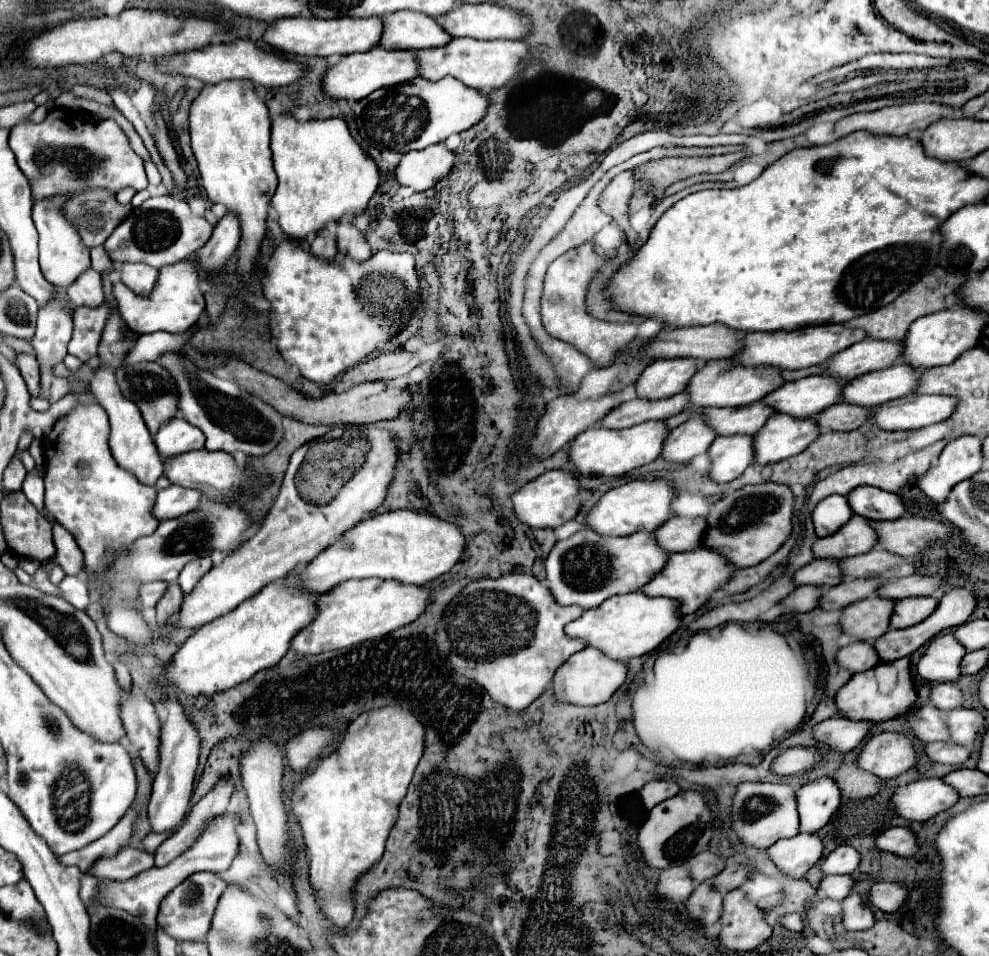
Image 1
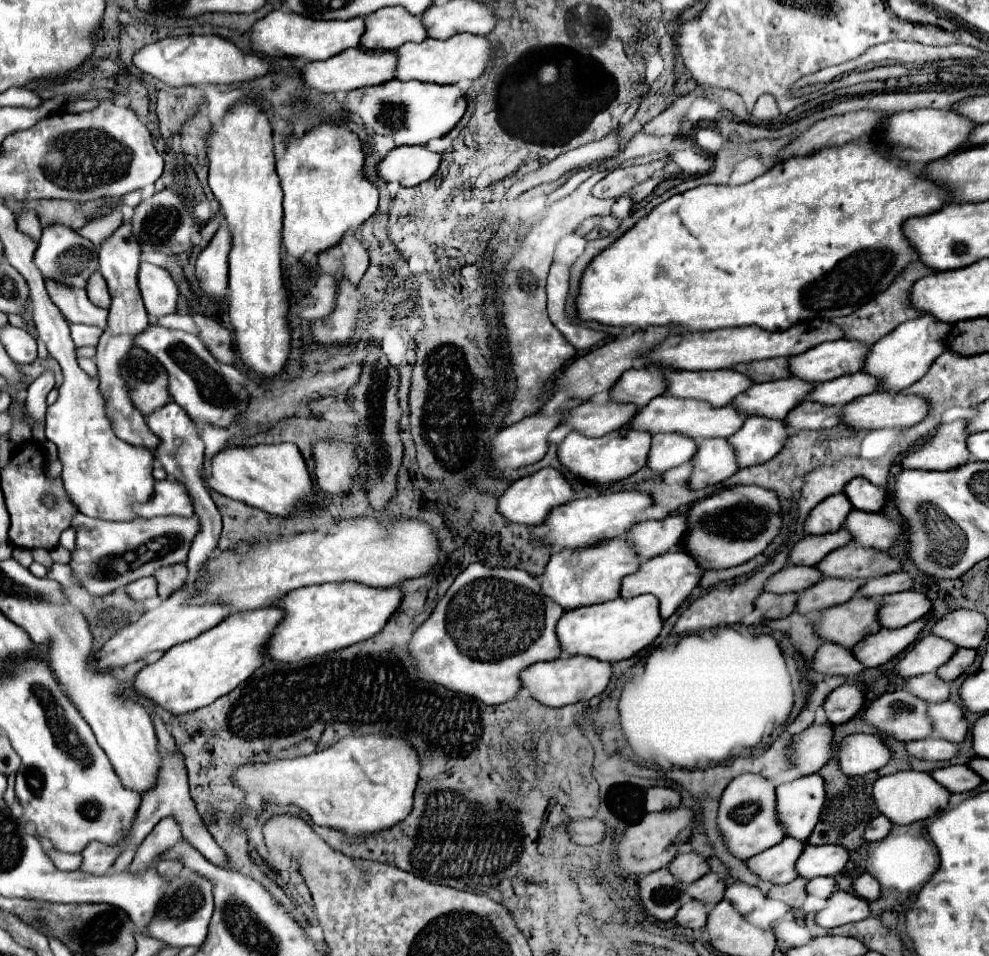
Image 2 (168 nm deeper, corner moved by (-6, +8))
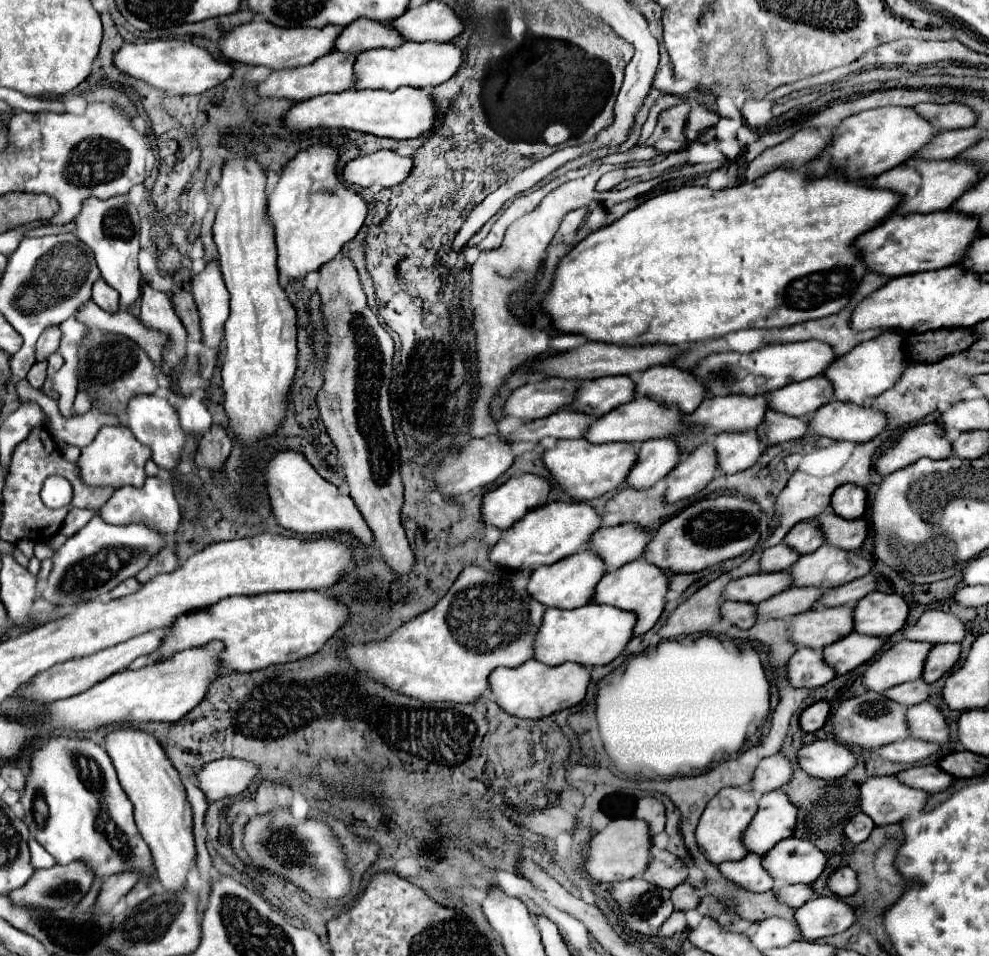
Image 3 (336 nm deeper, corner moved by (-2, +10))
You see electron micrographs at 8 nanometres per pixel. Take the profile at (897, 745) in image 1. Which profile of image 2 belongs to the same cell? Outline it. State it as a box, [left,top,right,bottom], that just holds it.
[838,735,890,777]

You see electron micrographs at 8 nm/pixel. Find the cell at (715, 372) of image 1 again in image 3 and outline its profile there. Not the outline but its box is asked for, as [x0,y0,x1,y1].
[636,365,704,413]

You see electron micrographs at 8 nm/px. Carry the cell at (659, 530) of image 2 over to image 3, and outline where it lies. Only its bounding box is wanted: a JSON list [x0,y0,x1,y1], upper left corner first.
[588,523,652,569]

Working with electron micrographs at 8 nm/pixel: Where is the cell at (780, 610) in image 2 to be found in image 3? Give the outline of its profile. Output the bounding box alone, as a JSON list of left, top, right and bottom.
[720,601,758,629]

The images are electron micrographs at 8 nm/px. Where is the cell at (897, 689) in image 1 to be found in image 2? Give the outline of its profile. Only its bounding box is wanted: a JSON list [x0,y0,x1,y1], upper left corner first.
[824,681,864,725]

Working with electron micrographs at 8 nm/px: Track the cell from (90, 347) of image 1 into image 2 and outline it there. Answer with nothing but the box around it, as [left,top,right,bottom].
[70,325,100,347]

